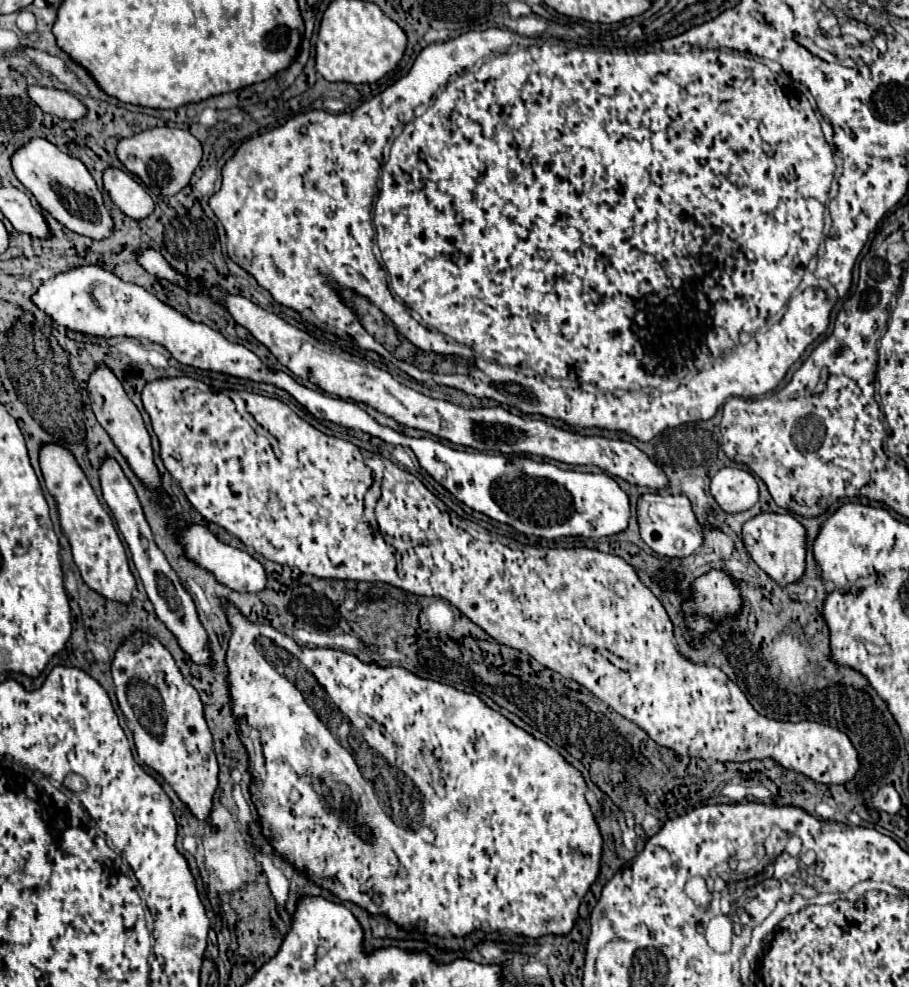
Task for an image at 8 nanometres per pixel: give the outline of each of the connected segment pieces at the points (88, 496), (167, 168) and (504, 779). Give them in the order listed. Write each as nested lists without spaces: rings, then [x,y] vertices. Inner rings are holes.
[[[42,445],[40,467],[46,481],[46,489],[50,491],[50,495],[54,495],[58,503],[60,525],[70,541],[72,557],[84,583],[108,601],[130,605],[134,599],[136,579],[128,567],[126,549],[118,537],[110,515],[100,505],[92,485],[78,467],[74,455],[70,451],[64,451],[60,445]]]
[[[154,127],[154,129],[142,131],[142,133],[136,133],[132,137],[120,139],[118,147],[116,147],[116,155],[130,173],[140,177],[142,183],[146,183],[146,187],[150,187],[150,193],[176,195],[180,189],[184,189],[188,185],[194,169],[200,165],[202,145],[194,135],[190,135],[184,129]],[[148,161],[150,161],[150,173],[148,173]]]
[[[228,599],[220,605],[232,627],[232,637],[228,643],[228,681],[232,697],[232,713],[238,723],[240,739],[244,741],[250,755],[252,773],[252,795],[264,795],[264,817],[268,835],[276,853],[284,855],[294,863],[296,869],[308,867],[318,885],[330,889],[342,901],[352,901],[370,913],[382,913],[390,917],[400,927],[418,927],[420,931],[432,935],[456,935],[462,937],[480,927],[480,923],[490,923],[496,931],[514,931],[526,937],[542,937],[546,933],[566,935],[574,921],[578,919],[578,905],[600,869],[602,837],[596,827],[594,815],[584,799],[586,783],[564,757],[548,747],[544,741],[532,739],[526,731],[520,731],[514,723],[504,719],[500,713],[484,707],[476,695],[464,695],[450,685],[442,685],[430,679],[420,679],[400,667],[378,667],[374,663],[362,663],[354,655],[336,649],[310,649],[300,647],[292,637],[276,631],[272,625],[252,623],[242,615],[242,611]],[[422,749],[432,751],[436,765],[440,767],[440,783],[444,795],[440,797],[430,781],[430,769],[422,759]]]

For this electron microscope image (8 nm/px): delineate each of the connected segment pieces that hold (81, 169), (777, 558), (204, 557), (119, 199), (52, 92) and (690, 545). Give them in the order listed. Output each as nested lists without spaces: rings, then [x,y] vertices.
[[[32,139],[32,143],[16,151],[16,155],[12,157],[12,167],[14,175],[36,197],[40,207],[46,209],[64,227],[94,241],[108,239],[112,235],[114,219],[110,215],[110,209],[106,207],[96,181],[80,159],[62,153],[46,139]]]
[[[762,513],[752,517],[742,527],[744,545],[754,563],[766,571],[780,587],[798,583],[806,573],[806,529],[790,513]]]
[[[192,525],[190,529],[184,529],[180,535],[180,541],[184,543],[184,549],[188,553],[188,557],[192,561],[196,561],[200,567],[212,571],[216,575],[216,579],[224,585],[228,585],[234,591],[248,591],[248,593],[260,593],[266,589],[268,577],[266,577],[266,569],[260,561],[256,561],[254,557],[250,557],[246,551],[230,547],[226,543],[220,543],[206,527],[200,525]]]
[[[120,169],[104,171],[104,187],[120,211],[132,219],[146,219],[154,211],[154,201],[146,189],[132,175]]]
[[[30,85],[28,95],[40,109],[44,109],[46,113],[56,115],[60,119],[74,121],[74,119],[80,119],[80,117],[86,115],[86,107],[68,91]]]
[[[646,493],[638,499],[638,525],[644,543],[658,555],[684,559],[694,555],[702,543],[702,527],[696,521],[696,515],[690,507],[690,501],[684,495],[668,495],[668,493]]]

